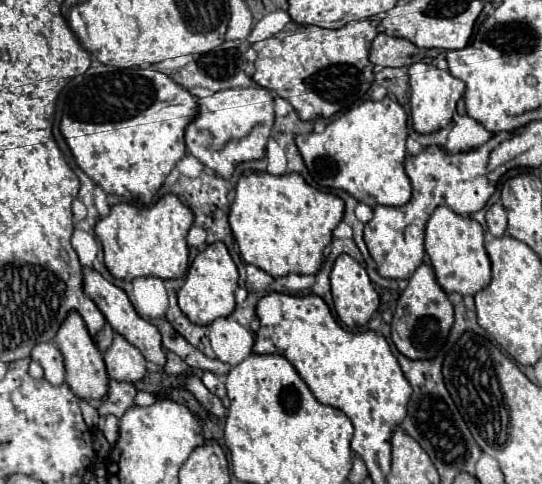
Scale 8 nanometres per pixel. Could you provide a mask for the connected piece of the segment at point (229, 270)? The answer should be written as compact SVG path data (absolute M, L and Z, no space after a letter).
M214 242L194 258L194 262L186 274L186 280L178 292L178 306L194 324L206 326L206 324L214 322L216 318L232 314L236 286L238 286L238 268L236 268L226 244Z

